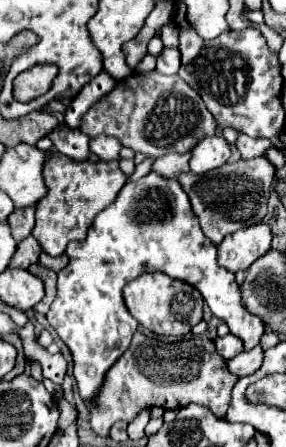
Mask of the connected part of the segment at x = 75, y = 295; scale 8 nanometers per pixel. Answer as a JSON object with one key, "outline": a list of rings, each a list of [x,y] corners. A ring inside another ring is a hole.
{"outline":[[[150,172],[140,180],[126,182],[116,200],[94,218],[86,240],[68,244],[66,256],[70,262],[58,272],[58,296],[46,318],[72,352],[74,378],[86,404],[98,392],[106,370],[126,352],[138,328],[124,306],[122,288],[148,270],[166,272],[194,286],[212,314],[230,326],[230,332],[244,342],[246,350],[254,348],[264,334],[262,320],[242,310],[234,274],[218,264],[218,248],[202,234],[190,200],[174,178]],[[144,206],[156,214],[154,222],[142,220]]]}

